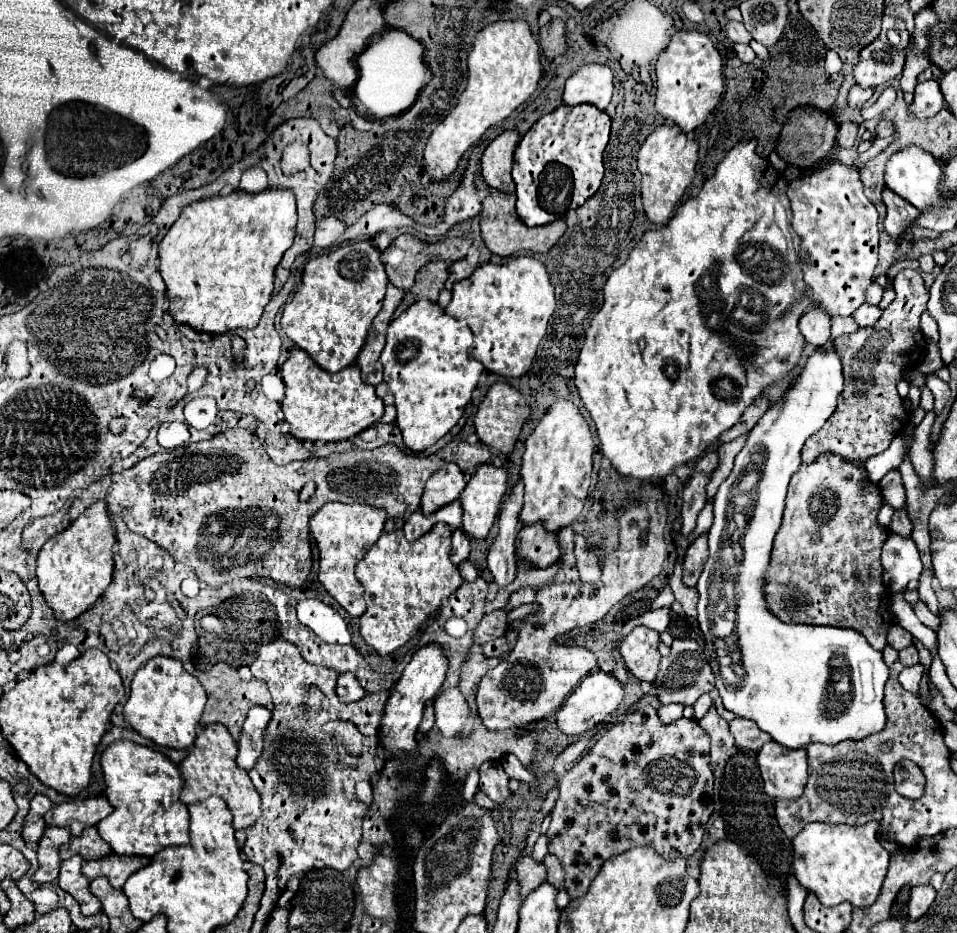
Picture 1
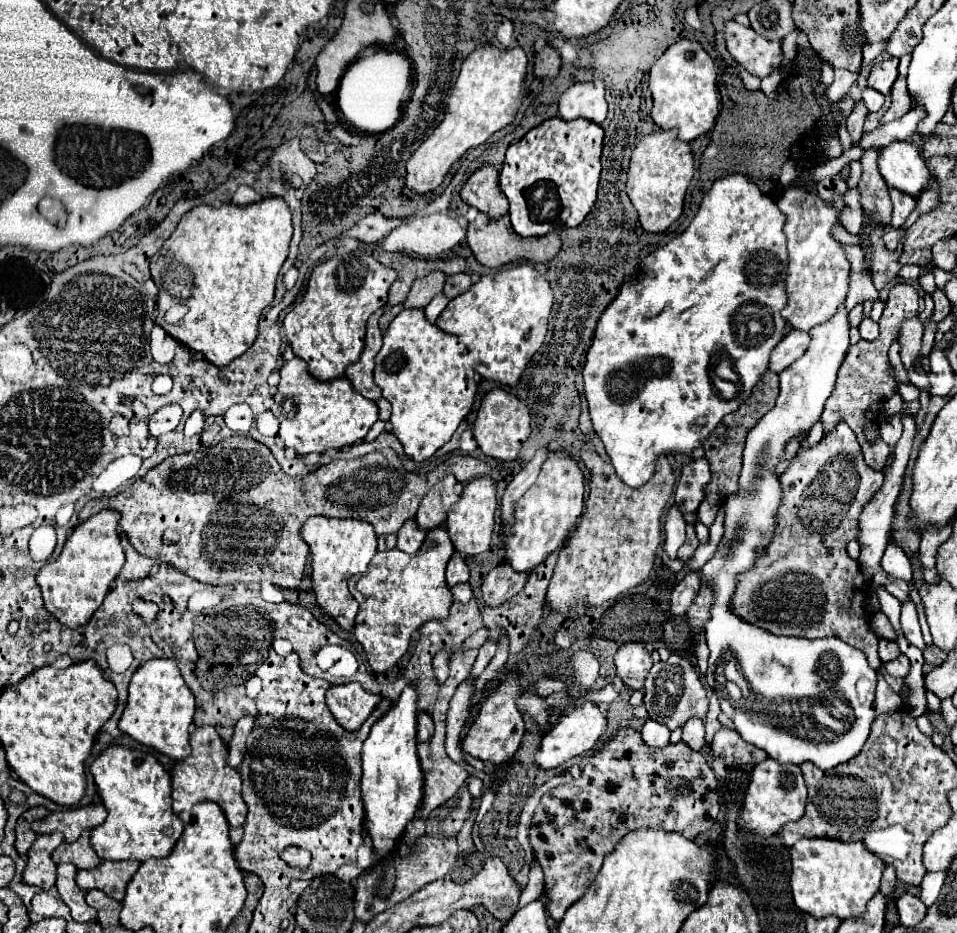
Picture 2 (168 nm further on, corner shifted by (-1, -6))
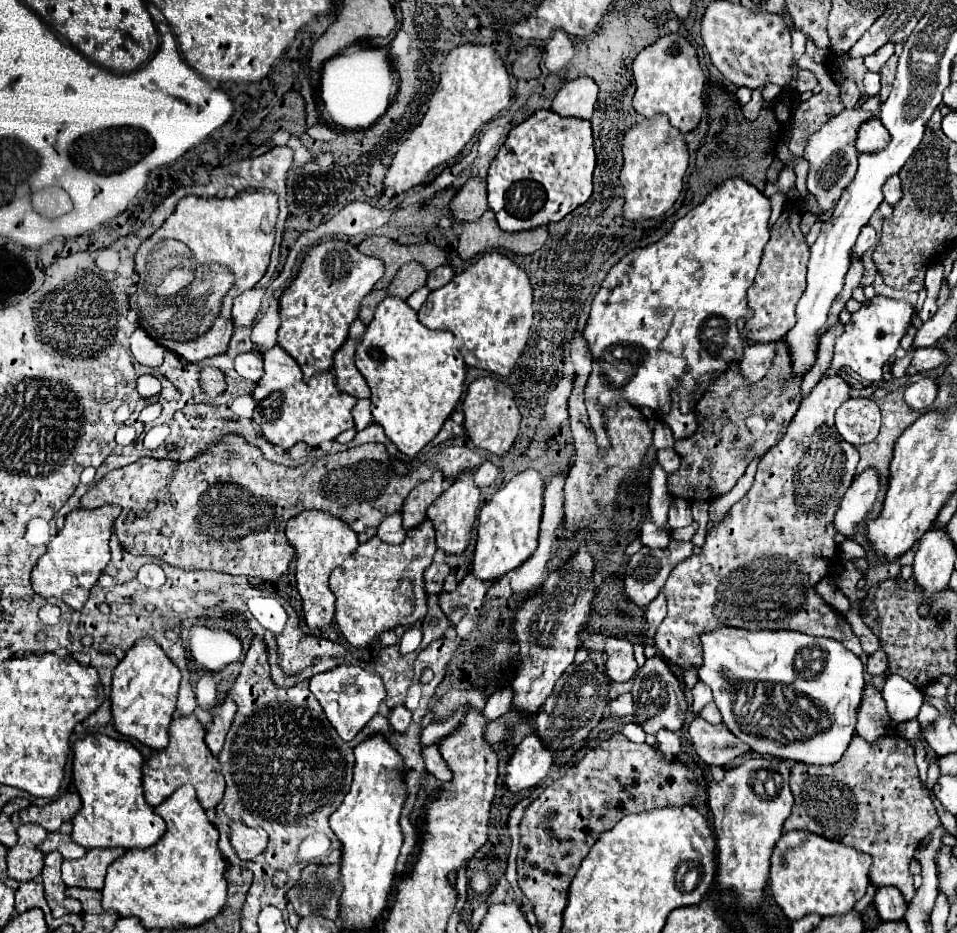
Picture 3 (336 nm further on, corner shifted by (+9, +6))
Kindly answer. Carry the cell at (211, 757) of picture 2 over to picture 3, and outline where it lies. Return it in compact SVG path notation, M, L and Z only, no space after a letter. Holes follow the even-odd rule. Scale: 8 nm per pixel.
M174 716L168 728L170 742L164 750L154 752L142 768L142 786L144 796L150 806L158 806L164 798L170 796L178 786L192 784L196 790L196 798L204 808L214 808L224 794L224 778L220 774L220 764L214 754L210 754L204 744L204 728L196 720L196 716Z

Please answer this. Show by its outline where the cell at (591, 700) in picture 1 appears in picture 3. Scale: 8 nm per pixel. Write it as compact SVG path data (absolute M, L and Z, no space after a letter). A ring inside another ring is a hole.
M530 734L516 746L506 768L504 784L512 794L530 790L548 774L550 766L552 752L542 744L536 734Z

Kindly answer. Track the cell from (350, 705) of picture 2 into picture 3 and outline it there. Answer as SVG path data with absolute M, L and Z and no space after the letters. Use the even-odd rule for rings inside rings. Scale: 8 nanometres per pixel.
M340 664L324 674L312 676L310 690L318 698L326 718L336 728L338 736L346 742L350 742L368 724L368 720L378 712L382 700L386 698L386 690L380 674L362 670L360 666L350 666L350 664Z

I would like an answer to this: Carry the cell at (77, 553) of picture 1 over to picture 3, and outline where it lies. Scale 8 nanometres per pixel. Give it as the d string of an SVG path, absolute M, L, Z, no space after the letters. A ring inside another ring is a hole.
M102 506L94 510L72 510L66 516L64 528L54 536L50 542L46 554L38 560L38 564L32 570L32 588L42 598L60 598L70 608L78 610L88 600L90 588L98 582L100 574L104 572L106 564L110 562L110 548L108 540L112 536L114 520L118 518L120 508L118 506Z

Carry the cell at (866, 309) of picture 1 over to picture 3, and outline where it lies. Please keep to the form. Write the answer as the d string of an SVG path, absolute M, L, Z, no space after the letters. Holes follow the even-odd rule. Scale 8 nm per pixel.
M875 295L870 299L870 306L862 306L852 314L842 336L836 340L834 360L826 374L836 374L838 368L852 368L856 374L870 382L882 382L882 366L894 358L894 352L908 330L912 314L914 308L908 300Z

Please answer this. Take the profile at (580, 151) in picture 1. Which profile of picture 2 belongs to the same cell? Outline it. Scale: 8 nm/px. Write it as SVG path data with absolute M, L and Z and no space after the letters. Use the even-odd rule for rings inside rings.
M562 118L544 120L522 140L512 144L500 170L500 186L510 202L510 220L522 238L544 236L548 232L578 226L596 202L600 180L600 152L604 130L584 118L564 122Z

